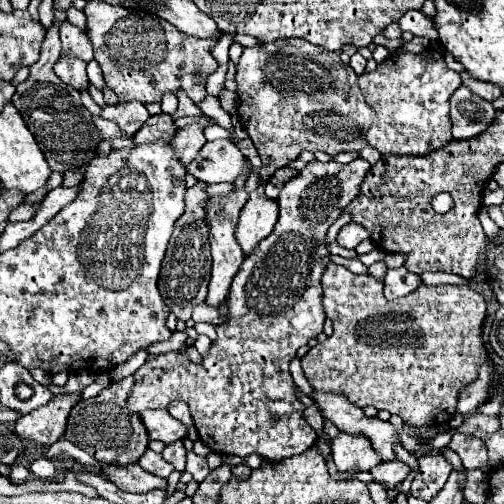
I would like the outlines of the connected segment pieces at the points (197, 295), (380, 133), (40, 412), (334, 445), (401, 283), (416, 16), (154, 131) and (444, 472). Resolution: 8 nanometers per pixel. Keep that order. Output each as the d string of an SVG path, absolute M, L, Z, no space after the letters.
M197 182L193 188L187 188L185 194L185 212L175 222L173 236L167 246L167 254L161 266L159 290L169 306L169 310L183 322L191 318L191 312L207 296L207 284L211 276L211 250L209 250L209 228L205 214L205 200L209 198L207 184Z
M427 48L421 54L391 52L373 72L359 76L365 102L377 112L367 132L367 142L381 154L425 156L453 140L449 98L461 86L461 76L447 68L443 54Z
M79 394L55 396L55 400L51 400L49 404L21 416L15 422L15 434L21 440L39 444L43 448L51 446L53 442L57 442L63 436L67 416L79 400L81 400Z
M345 432L331 440L331 456L339 472L349 472L353 468L367 472L381 462L367 438L351 436Z
M397 268L397 270L387 270L385 276L385 298L387 300L397 300L403 298L411 292L415 292L421 286L421 276L409 272L407 268Z
M411 10L405 12L399 20L399 26L407 32L411 32L413 36L421 36L427 40L435 40L437 38L437 28L435 28L435 18L425 16L421 10Z
M155 114L155 116L149 116L149 120L141 126L141 130L133 138L135 138L135 144L159 142L159 140L171 142L177 130L179 128L171 114Z
M421 456L419 458L419 470L415 474L415 480L411 484L411 494L419 500L429 502L439 494L439 490L445 486L447 476L451 472L451 464L443 456Z

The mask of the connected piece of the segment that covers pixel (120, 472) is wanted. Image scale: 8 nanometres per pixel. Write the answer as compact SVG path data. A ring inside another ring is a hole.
M103 464L103 470L107 472L109 480L121 488L123 492L131 494L145 494L151 490L167 490L167 480L153 476L145 472L139 464L129 464L129 466L113 466L113 464Z

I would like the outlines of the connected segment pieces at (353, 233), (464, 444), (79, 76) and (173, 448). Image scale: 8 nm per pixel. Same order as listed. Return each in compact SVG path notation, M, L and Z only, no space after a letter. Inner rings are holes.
M345 224L337 236L337 244L343 248L355 248L359 242L367 240L369 234L363 226L359 224Z
M458 433L452 436L449 448L461 456L461 462L467 470L483 470L485 474L489 474L493 470L493 466L489 464L487 446L483 440Z
M61 58L55 64L55 74L61 78L61 82L77 88L77 90L87 90L89 88L89 78L85 72L85 62L79 58Z
M179 440L179 442L167 444L163 450L163 458L167 462L171 462L177 472L183 472L185 470L185 446L183 446L183 442Z

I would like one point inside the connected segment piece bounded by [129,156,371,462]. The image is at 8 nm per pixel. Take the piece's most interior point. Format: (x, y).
(242, 398)

